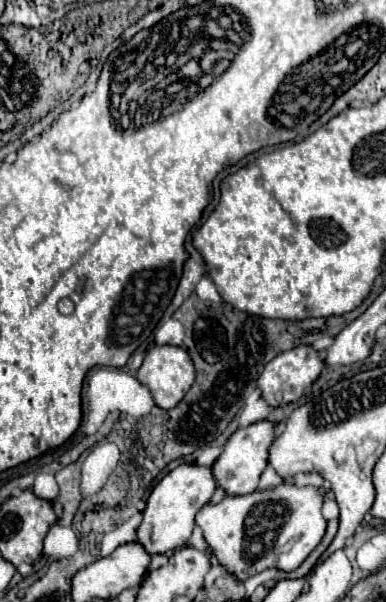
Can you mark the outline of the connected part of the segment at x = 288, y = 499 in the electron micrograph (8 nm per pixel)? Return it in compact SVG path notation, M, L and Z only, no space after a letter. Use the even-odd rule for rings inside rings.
M282 484L274 490L258 490L246 496L224 496L216 506L206 504L198 512L196 524L202 528L212 556L232 576L244 582L268 568L284 572L296 570L320 544L326 532L326 520L320 508L322 494L316 486L298 490L294 484Z

